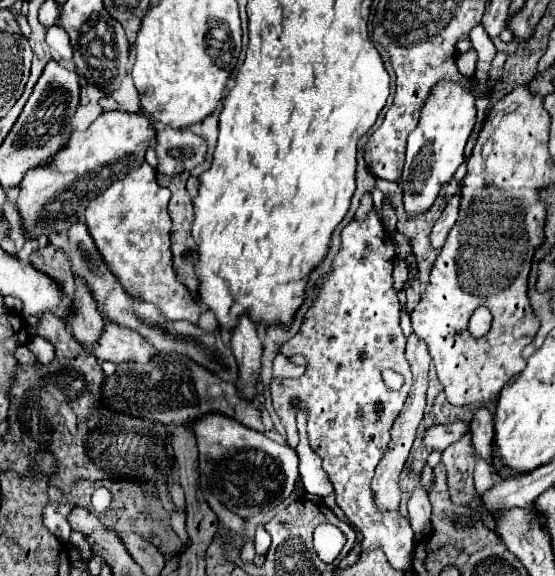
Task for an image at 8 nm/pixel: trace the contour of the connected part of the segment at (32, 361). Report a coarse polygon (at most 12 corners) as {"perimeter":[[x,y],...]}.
{"perimeter":[[26,345],[16,349],[20,365],[42,365]]}

